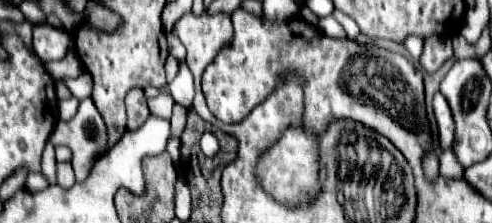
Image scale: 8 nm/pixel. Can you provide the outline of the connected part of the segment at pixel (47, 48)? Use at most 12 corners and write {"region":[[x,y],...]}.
{"region":[[47,23],[33,27],[33,49],[43,61],[65,57],[69,33]]}

